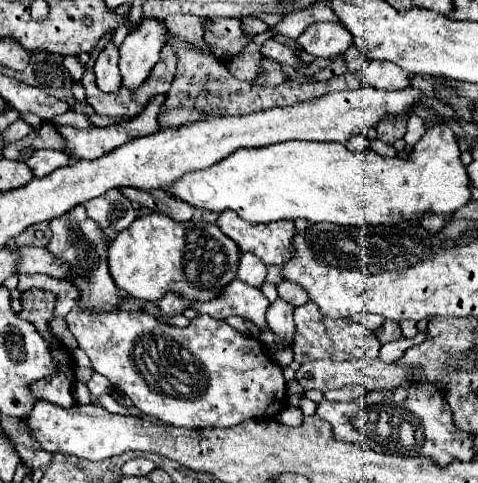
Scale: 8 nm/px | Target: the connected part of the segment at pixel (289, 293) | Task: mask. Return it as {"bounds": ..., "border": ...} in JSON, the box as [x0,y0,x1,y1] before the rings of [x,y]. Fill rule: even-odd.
{"bounds":[277,281,309,307],"border":[[[281,281],[281,283],[277,285],[277,295],[279,295],[281,301],[287,301],[287,303],[293,305],[293,307],[297,307],[297,305],[309,301],[307,295],[305,295],[305,291],[301,291],[299,285],[287,283],[287,281]]]}

